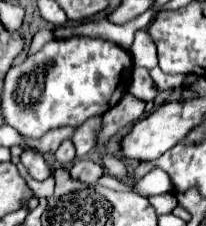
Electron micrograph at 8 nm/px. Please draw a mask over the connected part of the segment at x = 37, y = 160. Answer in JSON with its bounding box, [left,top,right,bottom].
[20,147,50,181]

